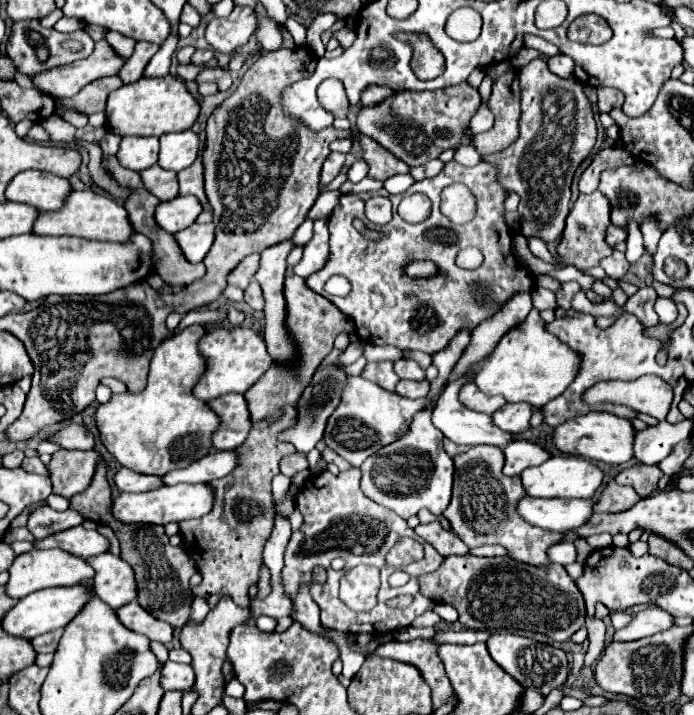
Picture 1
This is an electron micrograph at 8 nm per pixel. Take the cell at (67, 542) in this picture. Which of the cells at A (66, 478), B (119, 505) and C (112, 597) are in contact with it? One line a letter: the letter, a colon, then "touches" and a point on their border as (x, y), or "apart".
A: apart
B: apart
C: touches (97, 554)

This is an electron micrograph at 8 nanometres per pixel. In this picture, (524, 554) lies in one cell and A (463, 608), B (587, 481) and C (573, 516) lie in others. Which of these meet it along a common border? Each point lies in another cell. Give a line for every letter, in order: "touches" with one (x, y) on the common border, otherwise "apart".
A: touches (525, 562)
B: touches (523, 485)
C: touches (530, 523)

